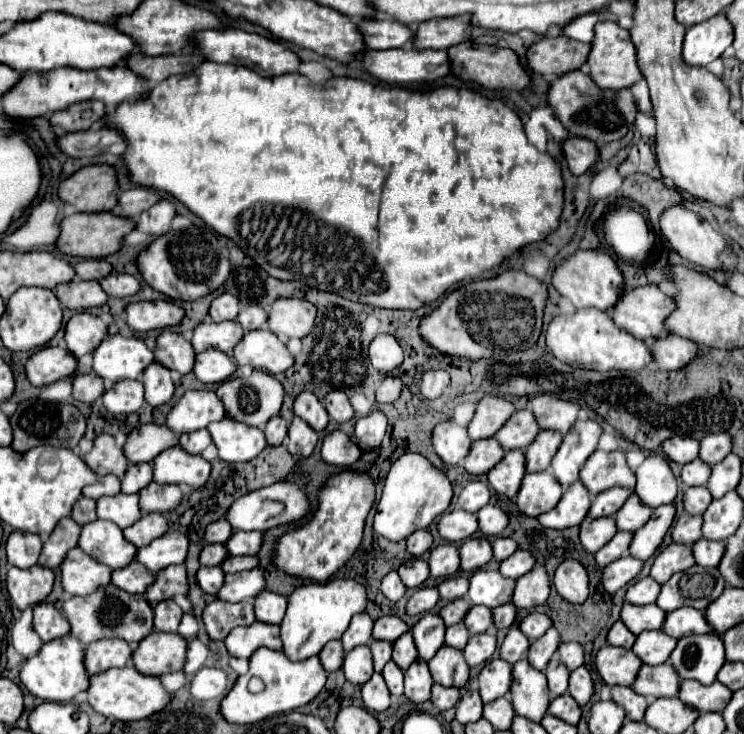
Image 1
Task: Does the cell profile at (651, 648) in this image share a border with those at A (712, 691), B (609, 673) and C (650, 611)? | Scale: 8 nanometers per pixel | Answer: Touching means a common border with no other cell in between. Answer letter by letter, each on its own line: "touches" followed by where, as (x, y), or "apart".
A: apart
B: touches (637, 656)
C: touches (649, 629)

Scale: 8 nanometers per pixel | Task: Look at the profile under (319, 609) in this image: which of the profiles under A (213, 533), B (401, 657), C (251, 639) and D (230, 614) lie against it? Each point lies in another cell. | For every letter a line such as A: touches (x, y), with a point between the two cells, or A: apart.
A: apart
B: apart
C: touches (281, 638)
D: apart

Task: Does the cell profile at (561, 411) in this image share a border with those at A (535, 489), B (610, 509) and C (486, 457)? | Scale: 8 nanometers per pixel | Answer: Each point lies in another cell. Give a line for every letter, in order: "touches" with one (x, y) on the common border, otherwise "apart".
A: apart
B: apart
C: apart

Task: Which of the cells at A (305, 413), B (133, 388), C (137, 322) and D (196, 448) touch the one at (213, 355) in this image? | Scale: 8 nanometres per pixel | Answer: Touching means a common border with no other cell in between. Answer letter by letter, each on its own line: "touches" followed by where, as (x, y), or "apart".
A: apart
B: apart
C: apart
D: apart

